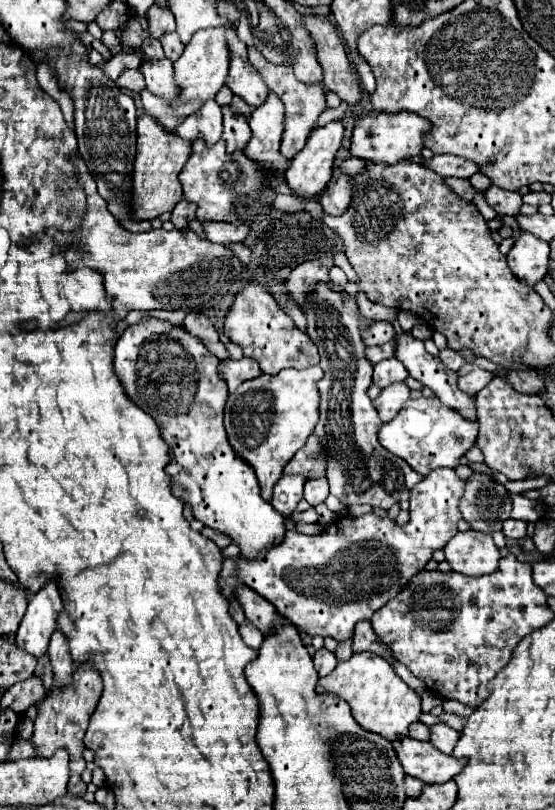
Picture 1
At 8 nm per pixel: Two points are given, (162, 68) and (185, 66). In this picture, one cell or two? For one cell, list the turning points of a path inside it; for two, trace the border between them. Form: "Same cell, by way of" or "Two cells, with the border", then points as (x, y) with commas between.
Two cells, with the border (146, 89), (158, 96), (161, 101), (175, 106), (179, 102), (179, 87), (177, 87), (177, 81), (175, 81), (173, 63)

